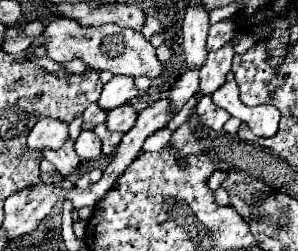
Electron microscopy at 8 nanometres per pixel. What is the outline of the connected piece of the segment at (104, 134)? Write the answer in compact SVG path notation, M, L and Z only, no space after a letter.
M99 125L99 127L95 127L93 131L95 131L97 137L103 141L103 153L105 153L105 155L113 153L113 149L115 149L115 147L121 143L121 139L123 139L123 133L113 133L113 131L109 131L105 125Z

